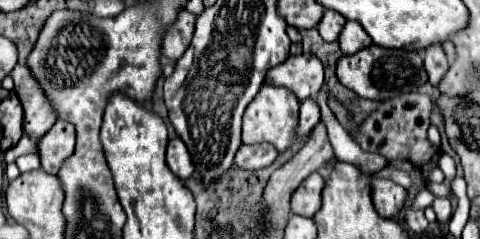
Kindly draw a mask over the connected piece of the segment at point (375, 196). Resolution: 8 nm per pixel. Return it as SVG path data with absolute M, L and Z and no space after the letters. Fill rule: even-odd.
M368 174L370 178L370 190L372 190L372 202L376 212L382 218L394 218L402 206L404 206L404 198L406 198L406 190L386 178L378 178L374 174Z

